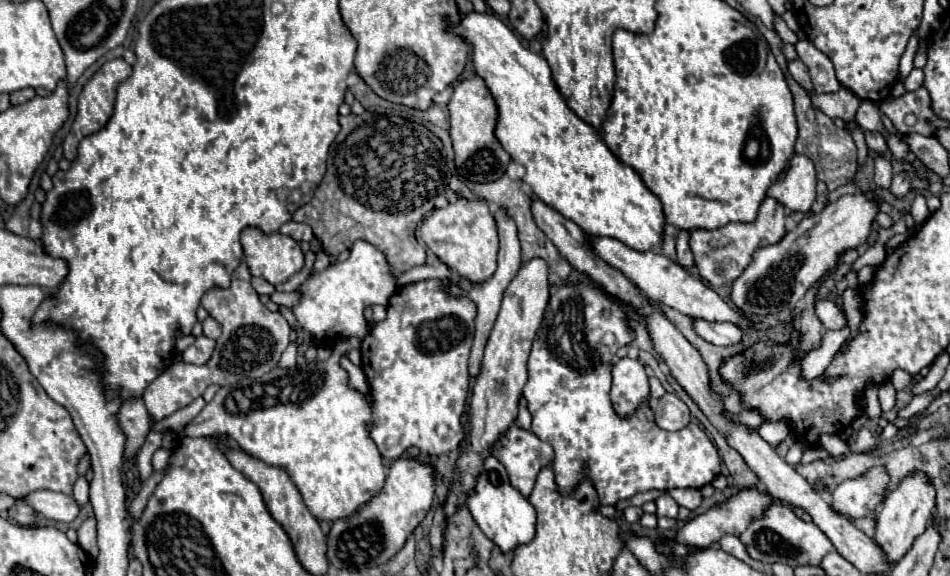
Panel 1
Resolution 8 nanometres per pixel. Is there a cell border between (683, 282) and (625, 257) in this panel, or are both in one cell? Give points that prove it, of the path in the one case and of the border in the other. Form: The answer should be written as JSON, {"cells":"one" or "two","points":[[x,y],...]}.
{"cells":"one","points":[[650,278]]}

